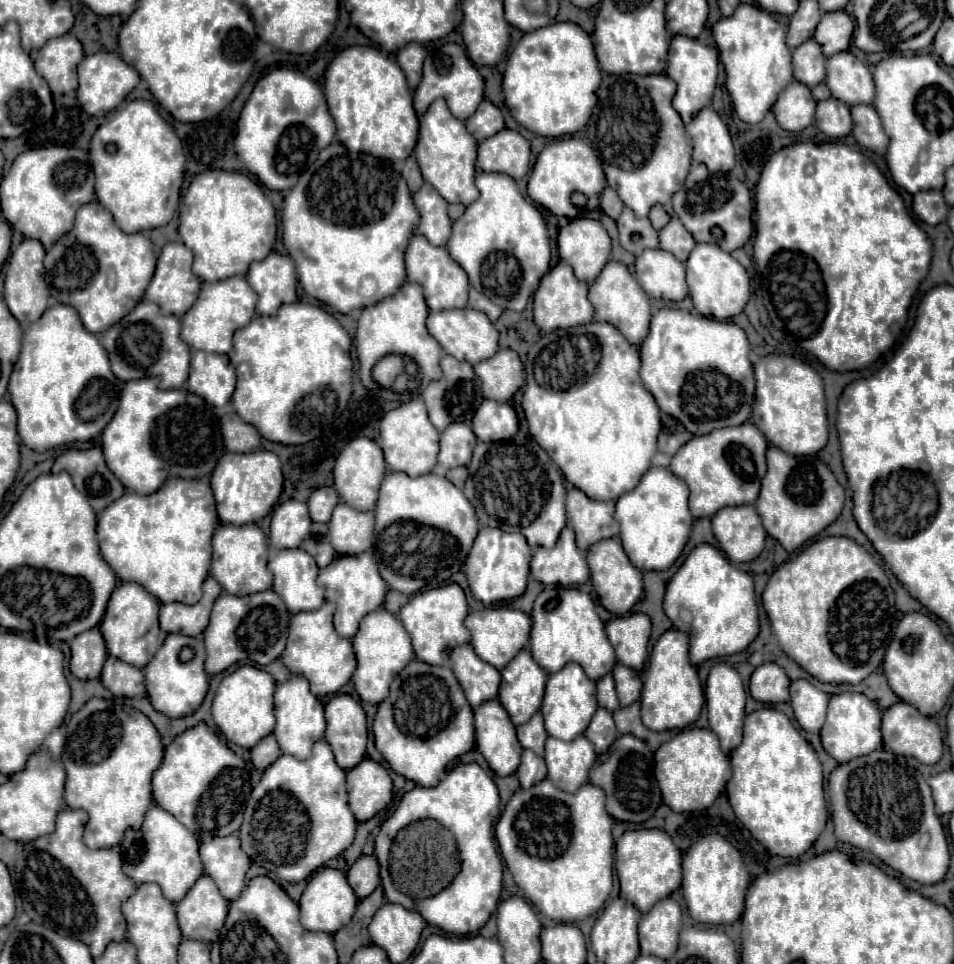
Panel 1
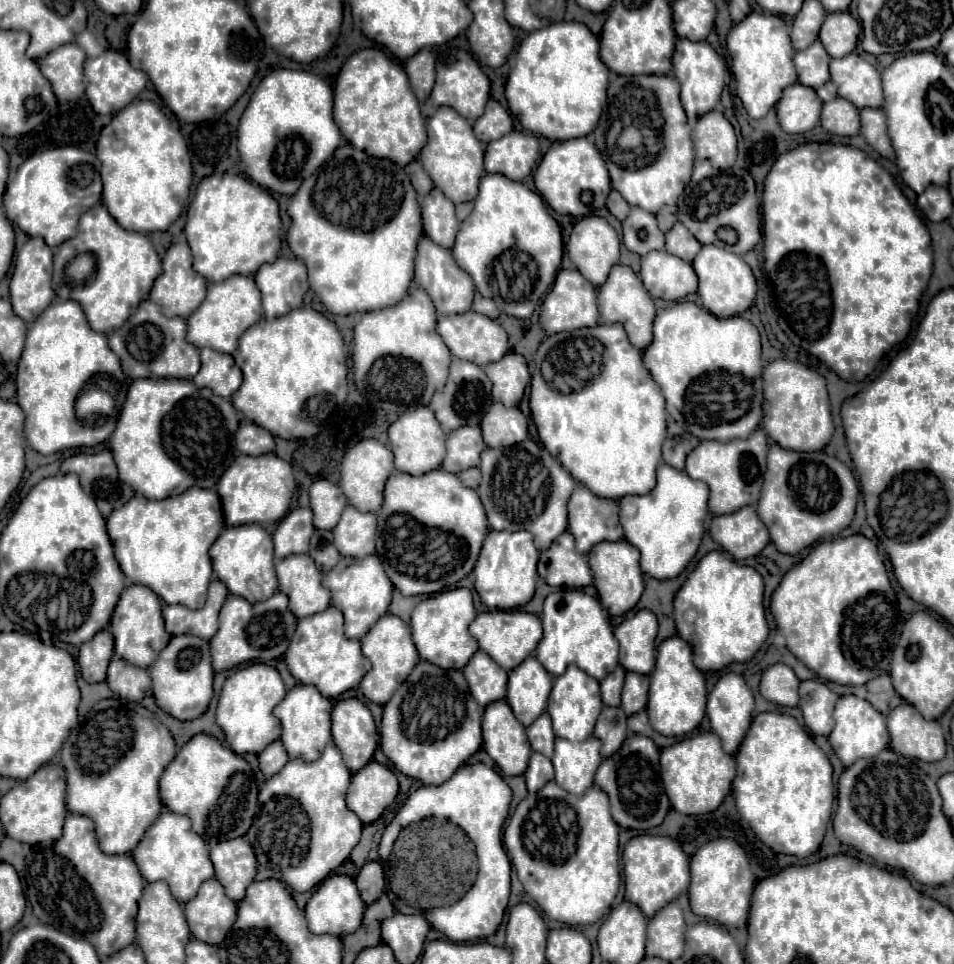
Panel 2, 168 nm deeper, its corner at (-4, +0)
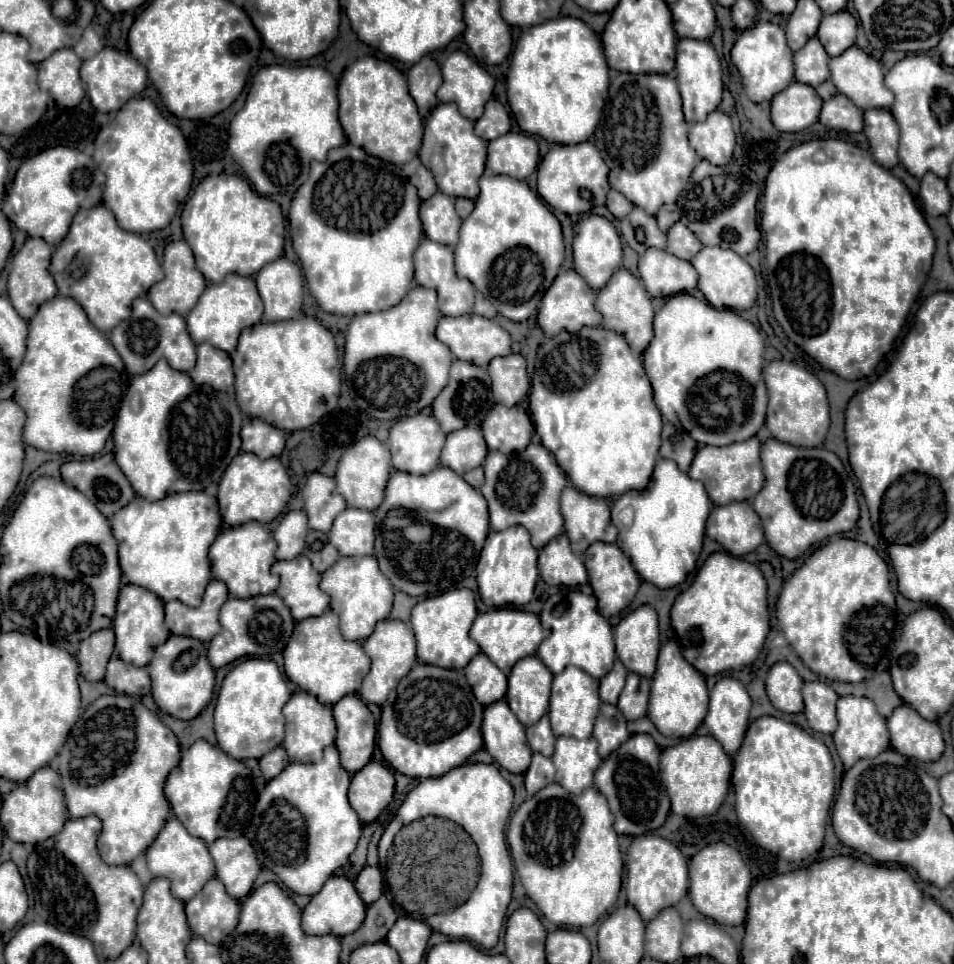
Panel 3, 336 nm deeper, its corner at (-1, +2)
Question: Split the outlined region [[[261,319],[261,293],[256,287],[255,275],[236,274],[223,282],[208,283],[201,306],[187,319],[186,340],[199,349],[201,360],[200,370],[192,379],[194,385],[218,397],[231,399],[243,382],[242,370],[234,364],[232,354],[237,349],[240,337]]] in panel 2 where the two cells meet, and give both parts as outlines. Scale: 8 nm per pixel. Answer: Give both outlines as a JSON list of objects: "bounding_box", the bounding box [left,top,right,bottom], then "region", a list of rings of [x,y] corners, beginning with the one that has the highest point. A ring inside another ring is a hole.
[{"bounding_box":[186,274,263,354],"region":[[[236,274],[218,283],[208,283],[201,306],[187,319],[186,340],[198,349],[212,348],[221,354],[233,354],[238,340],[253,324],[263,319],[261,293],[256,287],[255,275]]]},{"bounding_box":[193,348,242,399],"region":[[[212,348],[199,349],[200,370],[193,376],[193,383],[216,394],[231,399],[242,385],[242,370],[236,366],[231,354],[221,354]]]}]

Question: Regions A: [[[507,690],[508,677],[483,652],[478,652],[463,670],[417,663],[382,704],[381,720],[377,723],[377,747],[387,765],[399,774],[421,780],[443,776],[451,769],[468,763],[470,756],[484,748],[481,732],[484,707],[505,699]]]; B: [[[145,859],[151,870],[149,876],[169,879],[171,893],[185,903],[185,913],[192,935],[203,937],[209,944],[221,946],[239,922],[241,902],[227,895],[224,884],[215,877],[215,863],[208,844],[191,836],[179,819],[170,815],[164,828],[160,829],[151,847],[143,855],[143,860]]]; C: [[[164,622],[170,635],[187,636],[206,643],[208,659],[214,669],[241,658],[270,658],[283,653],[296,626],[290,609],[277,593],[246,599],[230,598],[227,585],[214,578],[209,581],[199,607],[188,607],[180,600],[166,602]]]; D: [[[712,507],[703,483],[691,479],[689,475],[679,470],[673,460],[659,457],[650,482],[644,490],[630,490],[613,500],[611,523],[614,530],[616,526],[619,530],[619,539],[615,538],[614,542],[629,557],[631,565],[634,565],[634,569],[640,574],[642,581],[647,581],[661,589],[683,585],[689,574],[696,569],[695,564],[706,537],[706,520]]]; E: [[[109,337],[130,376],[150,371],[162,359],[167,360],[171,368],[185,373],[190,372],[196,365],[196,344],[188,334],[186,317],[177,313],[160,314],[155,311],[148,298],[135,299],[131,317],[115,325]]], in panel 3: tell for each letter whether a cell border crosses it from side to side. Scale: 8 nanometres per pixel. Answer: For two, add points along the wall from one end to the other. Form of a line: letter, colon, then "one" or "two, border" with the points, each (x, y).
A: two, border (463, 670), (465, 679), (475, 699), (483, 707)
B: two, border (214, 877), (211, 877), (201, 889), (184, 902)
C: two, border (228, 597), (219, 609), (219, 630), (207, 644)
D: one
E: one

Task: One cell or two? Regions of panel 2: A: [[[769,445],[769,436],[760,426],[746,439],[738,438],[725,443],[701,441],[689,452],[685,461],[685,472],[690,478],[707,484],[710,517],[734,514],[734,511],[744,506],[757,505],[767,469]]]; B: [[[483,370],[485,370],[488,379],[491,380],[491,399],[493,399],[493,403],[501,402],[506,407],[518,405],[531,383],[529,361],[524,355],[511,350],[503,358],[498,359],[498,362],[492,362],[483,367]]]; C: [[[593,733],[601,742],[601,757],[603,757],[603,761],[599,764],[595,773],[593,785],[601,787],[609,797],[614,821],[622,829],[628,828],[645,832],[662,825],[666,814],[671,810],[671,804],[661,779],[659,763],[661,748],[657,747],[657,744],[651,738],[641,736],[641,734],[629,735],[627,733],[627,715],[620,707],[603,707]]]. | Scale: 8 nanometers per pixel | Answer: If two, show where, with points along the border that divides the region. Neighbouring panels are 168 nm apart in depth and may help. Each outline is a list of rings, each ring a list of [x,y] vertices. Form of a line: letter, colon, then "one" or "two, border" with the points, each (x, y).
A: one
B: one
C: two, border (628, 734), (616, 751), (603, 759)

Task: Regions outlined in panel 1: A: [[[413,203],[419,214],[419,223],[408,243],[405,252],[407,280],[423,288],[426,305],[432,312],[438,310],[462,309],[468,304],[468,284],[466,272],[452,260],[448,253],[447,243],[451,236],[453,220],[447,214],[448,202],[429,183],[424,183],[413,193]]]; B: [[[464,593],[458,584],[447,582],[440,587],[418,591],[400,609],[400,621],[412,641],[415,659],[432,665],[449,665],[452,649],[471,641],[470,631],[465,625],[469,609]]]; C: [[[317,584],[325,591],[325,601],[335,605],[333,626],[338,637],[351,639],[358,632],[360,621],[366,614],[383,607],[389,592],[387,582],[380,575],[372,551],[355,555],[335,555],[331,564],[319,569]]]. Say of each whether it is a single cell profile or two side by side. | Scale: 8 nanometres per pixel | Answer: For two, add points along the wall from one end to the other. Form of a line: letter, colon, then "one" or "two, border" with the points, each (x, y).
A: two, border (415, 233), (420, 233), (434, 245), (444, 247)
B: one
C: one

